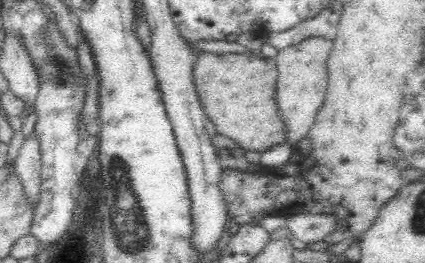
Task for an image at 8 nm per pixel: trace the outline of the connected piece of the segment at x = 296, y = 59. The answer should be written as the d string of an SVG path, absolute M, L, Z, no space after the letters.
M311 37L281 50L273 58L277 65L278 82L276 86L279 114L290 130L287 142L293 146L308 136L316 122L318 111L322 108L328 88L326 67L333 43L327 37Z

